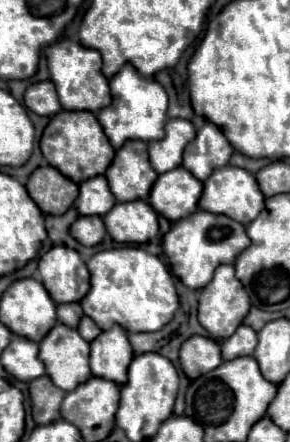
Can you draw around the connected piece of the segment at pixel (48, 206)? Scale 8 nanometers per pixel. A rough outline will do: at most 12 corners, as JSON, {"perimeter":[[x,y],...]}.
{"perimeter":[[39,166],[27,192],[43,214],[65,214],[79,186]]}

